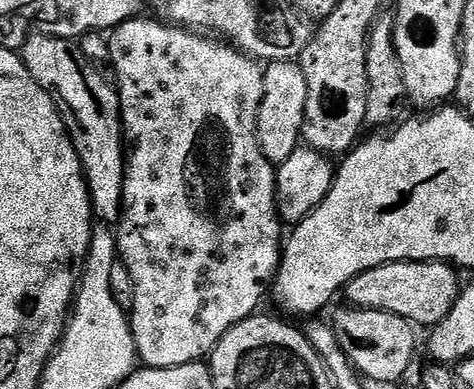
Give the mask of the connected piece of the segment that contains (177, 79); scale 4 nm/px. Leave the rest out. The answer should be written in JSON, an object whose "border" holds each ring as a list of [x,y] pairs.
{"border":[[[136,16],[122,22],[120,26],[116,26],[110,31],[109,41],[111,43],[111,60],[110,65],[115,66],[115,74],[119,77],[117,81],[117,93],[119,95],[119,114],[123,117],[123,144],[125,150],[125,165],[123,168],[123,209],[119,215],[117,223],[117,241],[119,243],[118,261],[125,264],[125,268],[129,268],[129,276],[133,276],[133,304],[129,311],[129,321],[131,331],[135,337],[135,348],[137,358],[144,367],[153,370],[168,370],[169,368],[177,368],[181,364],[189,364],[190,362],[198,362],[206,359],[214,350],[215,346],[221,340],[221,336],[225,336],[225,332],[229,332],[229,328],[233,328],[237,324],[241,324],[245,319],[252,317],[256,313],[255,310],[259,306],[259,301],[263,297],[268,297],[269,291],[272,289],[275,276],[279,273],[279,259],[281,251],[285,245],[285,226],[279,221],[279,213],[277,212],[277,204],[275,203],[275,171],[276,167],[271,165],[271,161],[261,152],[259,141],[255,135],[255,117],[259,111],[261,104],[261,96],[263,95],[263,72],[264,67],[260,65],[254,58],[244,54],[241,50],[236,50],[234,46],[214,37],[204,36],[202,33],[194,30],[185,30],[182,26],[170,25],[158,17],[143,18],[144,16]]]}

